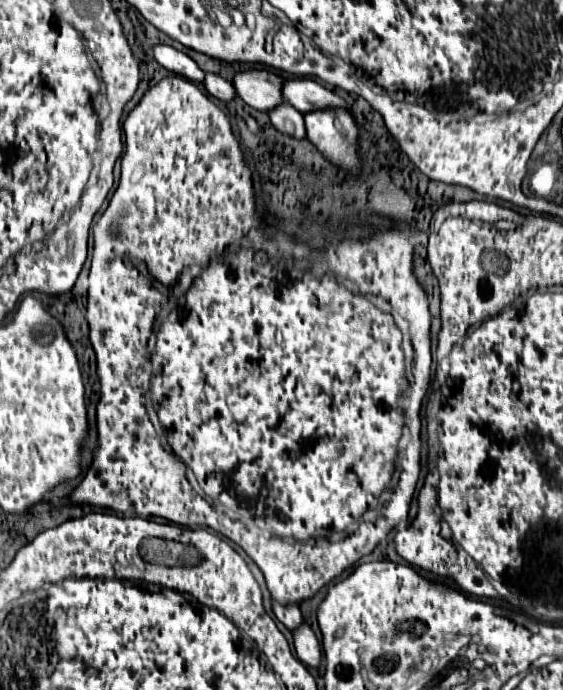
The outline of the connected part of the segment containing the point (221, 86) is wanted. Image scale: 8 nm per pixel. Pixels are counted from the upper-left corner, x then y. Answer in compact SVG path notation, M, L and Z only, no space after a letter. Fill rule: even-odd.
M206 73L204 85L206 85L208 93L214 95L216 99L220 99L220 101L228 103L228 101L236 99L236 89L232 89L232 83L222 79L222 77L218 77L218 75L214 75L214 73Z

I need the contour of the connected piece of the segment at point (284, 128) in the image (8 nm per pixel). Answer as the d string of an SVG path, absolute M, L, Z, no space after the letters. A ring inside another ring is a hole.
M282 103L280 107L268 111L272 125L290 137L296 139L304 139L306 137L306 129L304 129L304 115L300 111L296 111L290 103Z

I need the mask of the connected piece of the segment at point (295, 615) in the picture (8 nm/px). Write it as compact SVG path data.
M272 603L272 609L274 609L274 615L278 617L280 623L284 623L290 631L294 631L296 627L300 627L304 621L302 621L302 615L300 615L300 609L296 605L280 605L280 603Z

